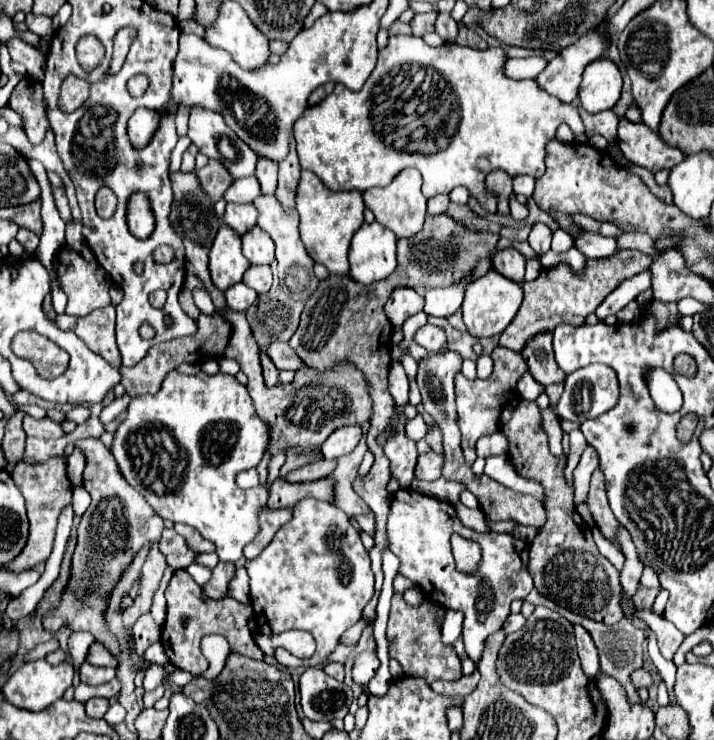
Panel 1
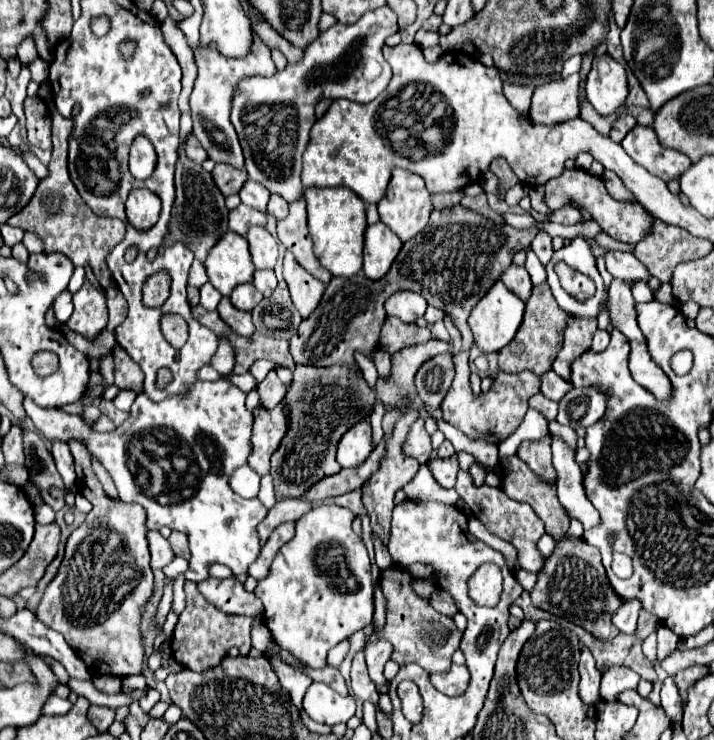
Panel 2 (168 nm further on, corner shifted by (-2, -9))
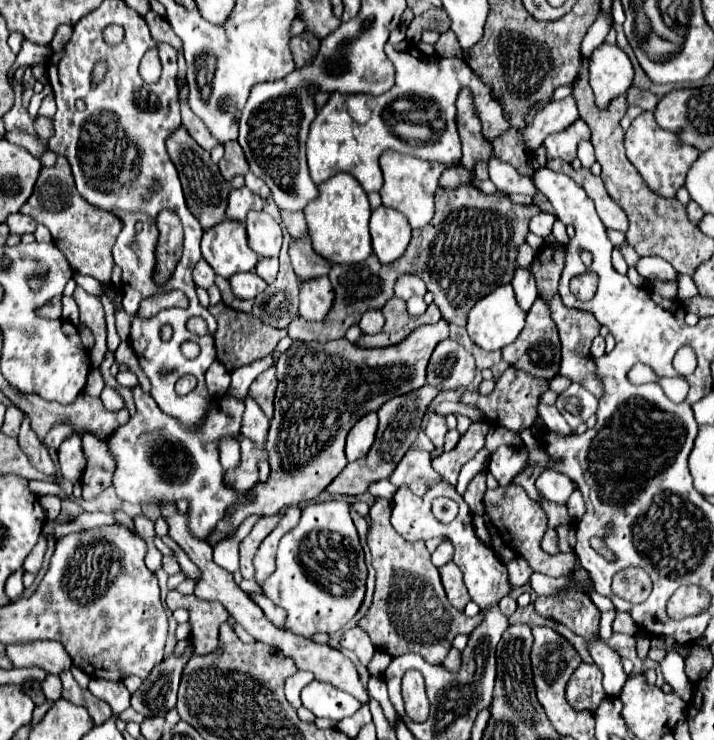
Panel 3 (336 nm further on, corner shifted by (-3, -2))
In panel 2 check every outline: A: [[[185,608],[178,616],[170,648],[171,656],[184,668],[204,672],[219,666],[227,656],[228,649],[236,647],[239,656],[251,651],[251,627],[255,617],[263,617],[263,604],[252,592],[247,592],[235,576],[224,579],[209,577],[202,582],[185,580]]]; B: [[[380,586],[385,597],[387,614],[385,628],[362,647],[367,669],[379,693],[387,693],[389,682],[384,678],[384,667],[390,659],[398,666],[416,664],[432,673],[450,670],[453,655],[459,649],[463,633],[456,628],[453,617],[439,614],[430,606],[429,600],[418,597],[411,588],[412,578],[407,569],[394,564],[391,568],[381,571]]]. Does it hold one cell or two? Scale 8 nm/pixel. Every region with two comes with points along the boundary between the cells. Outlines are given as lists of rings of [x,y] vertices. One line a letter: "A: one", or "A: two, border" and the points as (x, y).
A: two, border (197, 584), (196, 587), (199, 593), (216, 608), (226, 613), (254, 617)
B: two, border (379, 635), (385, 637), (390, 642), (392, 646), (391, 658)

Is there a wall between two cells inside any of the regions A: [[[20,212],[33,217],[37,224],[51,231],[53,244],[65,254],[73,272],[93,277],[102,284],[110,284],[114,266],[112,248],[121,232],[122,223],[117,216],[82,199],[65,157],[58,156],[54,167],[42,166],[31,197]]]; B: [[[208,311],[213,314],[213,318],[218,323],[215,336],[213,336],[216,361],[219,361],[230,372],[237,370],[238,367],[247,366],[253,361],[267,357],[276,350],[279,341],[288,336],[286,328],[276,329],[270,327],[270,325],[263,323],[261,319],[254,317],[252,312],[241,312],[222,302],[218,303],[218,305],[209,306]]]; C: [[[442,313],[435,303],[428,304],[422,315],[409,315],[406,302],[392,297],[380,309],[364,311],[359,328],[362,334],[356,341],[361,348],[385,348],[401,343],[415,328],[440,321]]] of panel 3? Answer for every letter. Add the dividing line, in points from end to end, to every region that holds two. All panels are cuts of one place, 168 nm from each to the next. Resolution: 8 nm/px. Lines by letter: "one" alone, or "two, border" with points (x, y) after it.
A: one
B: one
C: two, border (382, 308), (381, 311), (385, 319), (382, 328), (373, 334), (362, 333)

